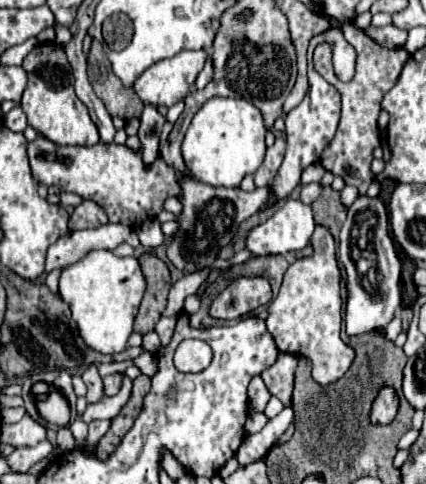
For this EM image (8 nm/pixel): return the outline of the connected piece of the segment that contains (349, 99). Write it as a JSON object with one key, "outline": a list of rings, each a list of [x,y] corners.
{"outline":[[[350,21],[340,23],[340,29],[344,39],[356,49],[356,73],[348,83],[340,81],[340,85],[334,85],[342,95],[342,117],[332,143],[320,155],[320,165],[336,177],[342,177],[346,185],[358,187],[358,195],[366,195],[366,189],[374,181],[374,173],[370,171],[372,151],[376,145],[380,145],[380,131],[376,123],[380,113],[380,101],[384,93],[388,93],[396,85],[410,53],[404,47],[386,49],[378,45],[376,41],[368,39],[368,35],[364,35],[364,29],[356,27]]]}

